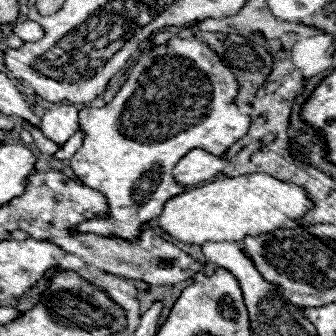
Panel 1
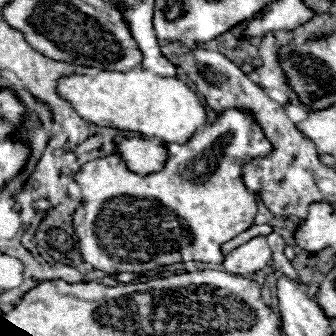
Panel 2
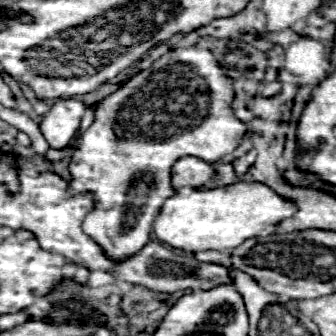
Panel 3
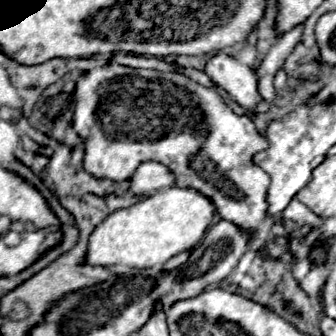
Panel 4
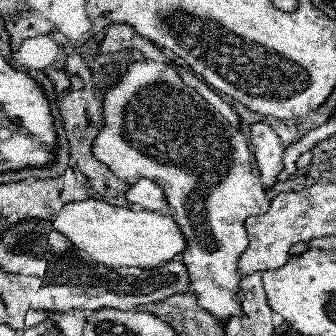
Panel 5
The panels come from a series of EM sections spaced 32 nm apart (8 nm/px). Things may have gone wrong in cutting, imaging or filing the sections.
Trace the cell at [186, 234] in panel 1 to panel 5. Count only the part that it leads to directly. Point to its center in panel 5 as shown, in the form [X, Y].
[117, 239]

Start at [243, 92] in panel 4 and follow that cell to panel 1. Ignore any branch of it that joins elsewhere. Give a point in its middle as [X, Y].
[58, 125]

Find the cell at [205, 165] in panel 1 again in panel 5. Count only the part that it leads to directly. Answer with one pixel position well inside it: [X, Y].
[149, 196]

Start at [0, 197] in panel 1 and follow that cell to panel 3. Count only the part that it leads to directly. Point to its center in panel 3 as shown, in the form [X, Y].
[4, 172]

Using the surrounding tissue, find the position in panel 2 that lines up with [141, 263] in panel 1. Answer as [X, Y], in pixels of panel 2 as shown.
[236, 89]

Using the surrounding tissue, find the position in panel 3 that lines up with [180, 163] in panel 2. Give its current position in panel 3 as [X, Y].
[160, 182]

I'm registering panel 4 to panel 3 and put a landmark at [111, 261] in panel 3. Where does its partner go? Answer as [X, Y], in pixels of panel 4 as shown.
[260, 215]

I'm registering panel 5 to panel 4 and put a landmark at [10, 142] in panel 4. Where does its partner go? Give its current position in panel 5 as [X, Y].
[45, 58]

